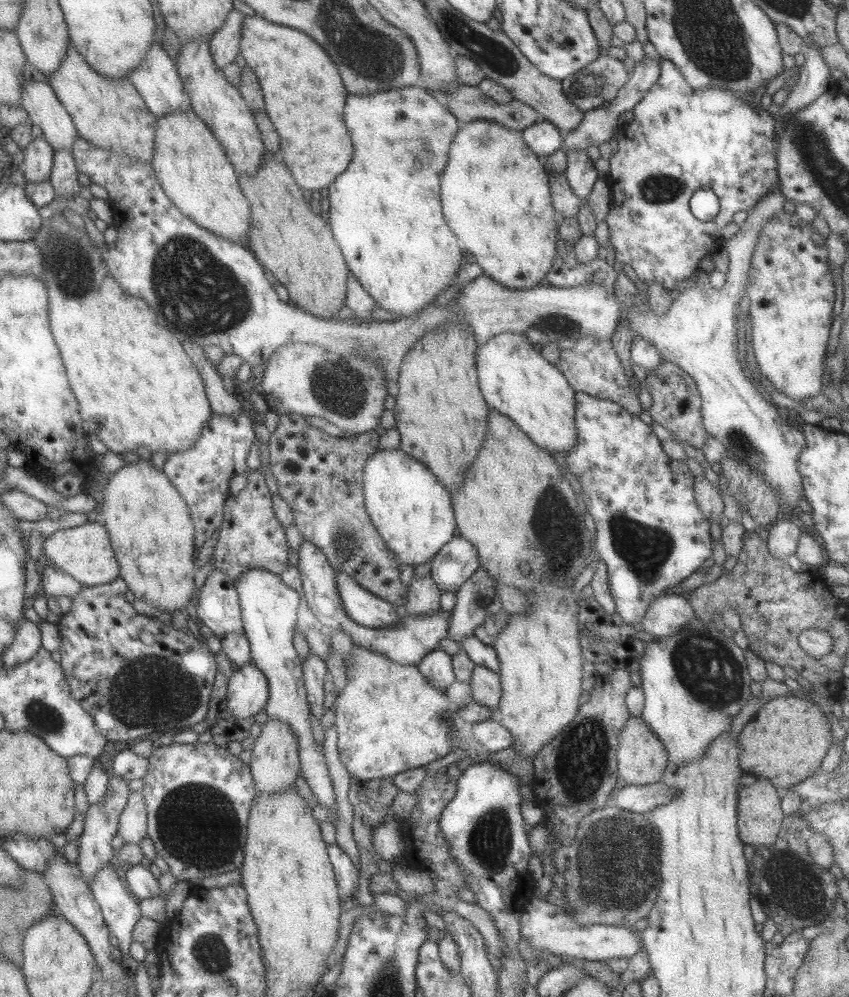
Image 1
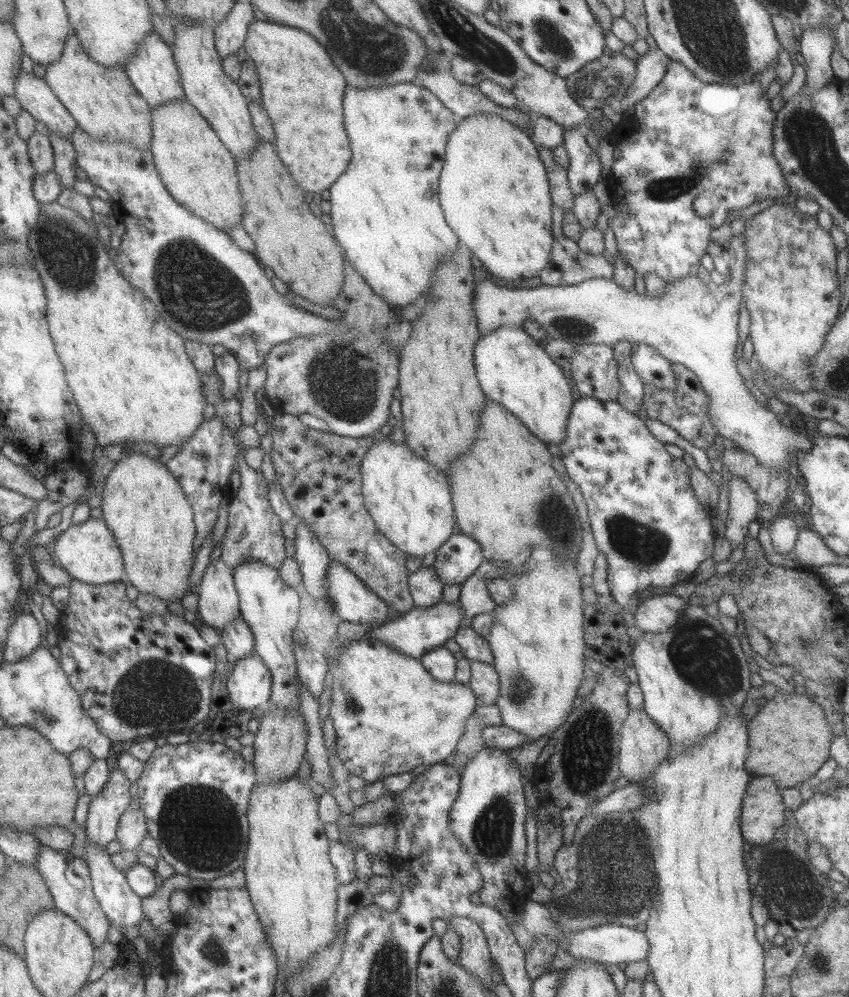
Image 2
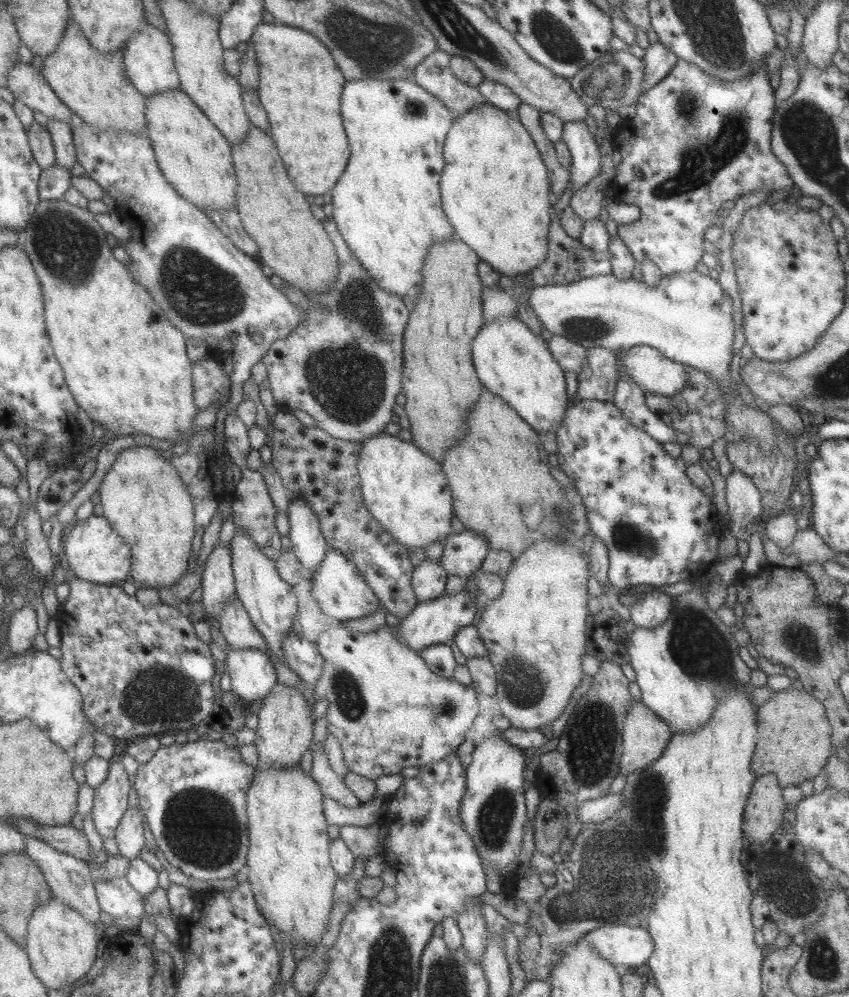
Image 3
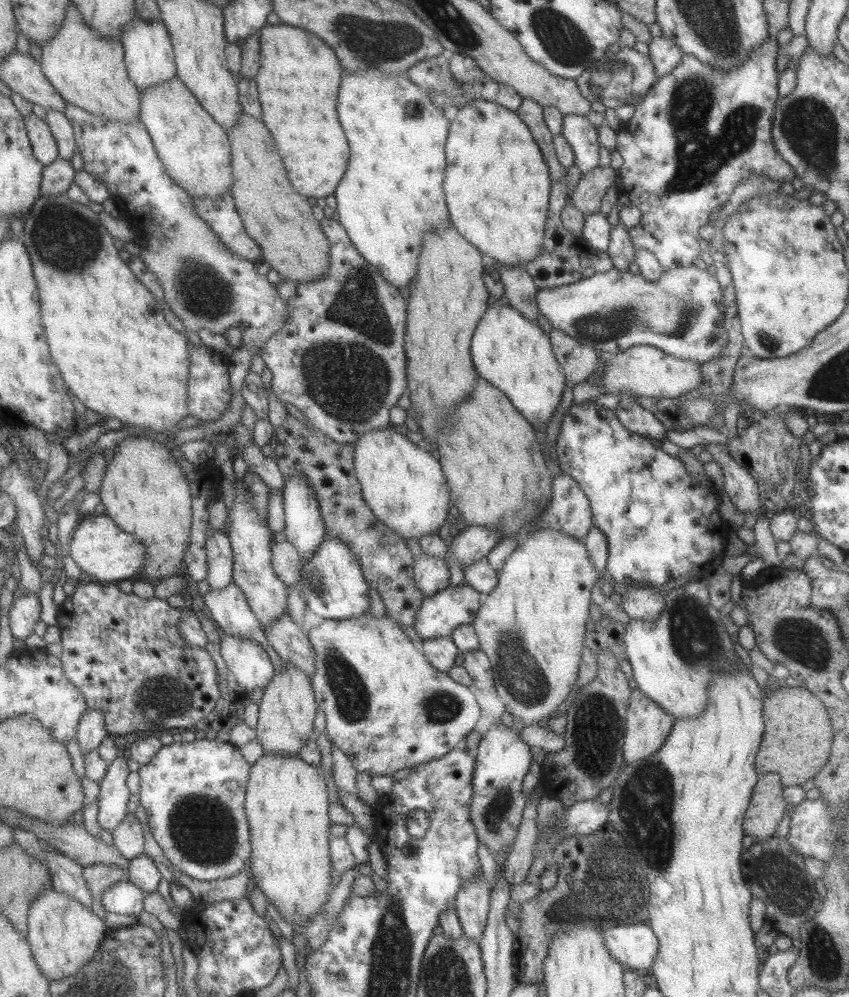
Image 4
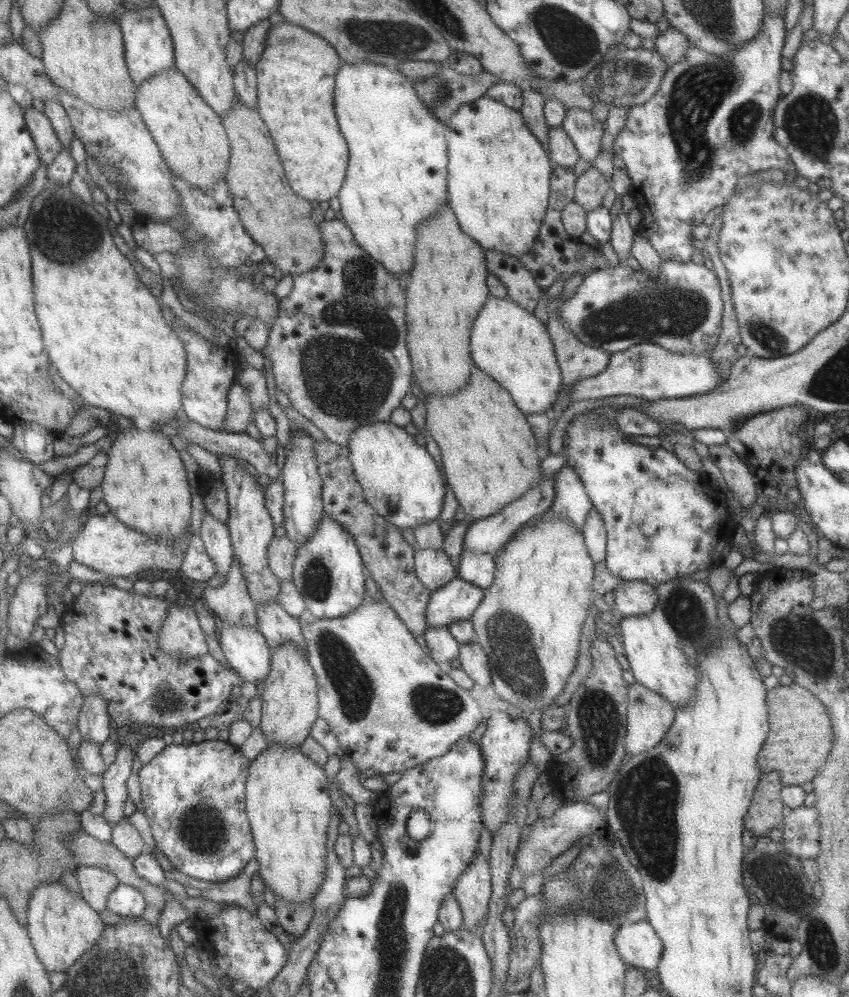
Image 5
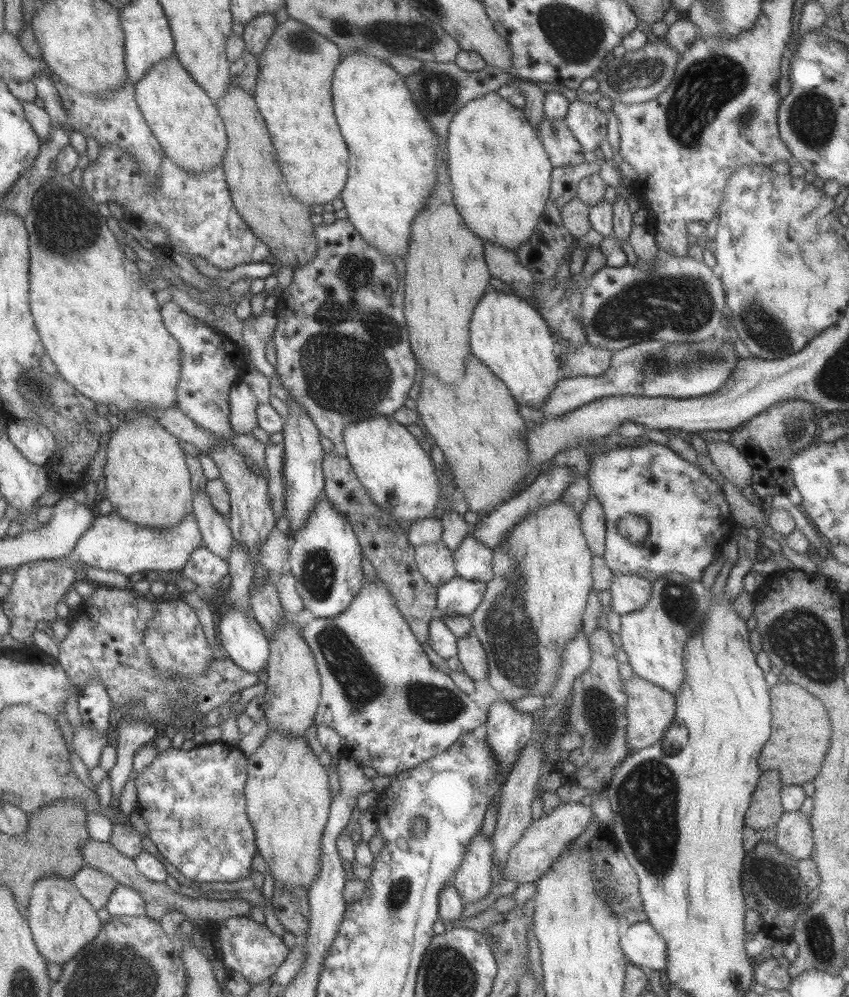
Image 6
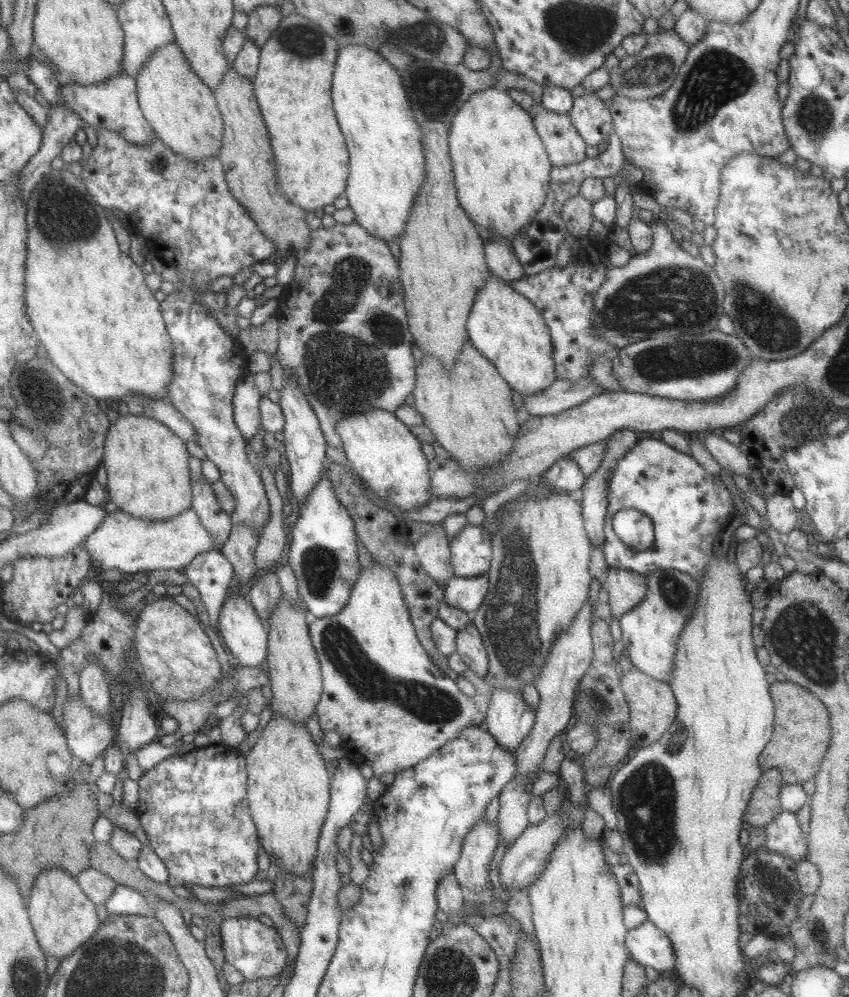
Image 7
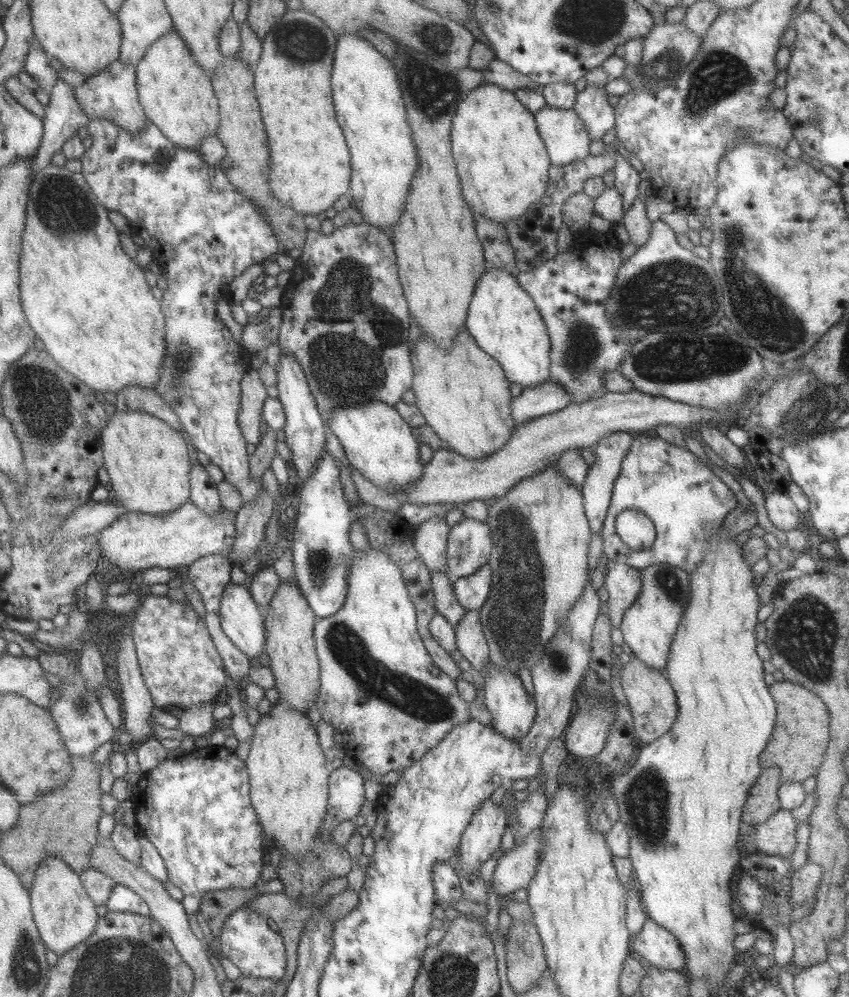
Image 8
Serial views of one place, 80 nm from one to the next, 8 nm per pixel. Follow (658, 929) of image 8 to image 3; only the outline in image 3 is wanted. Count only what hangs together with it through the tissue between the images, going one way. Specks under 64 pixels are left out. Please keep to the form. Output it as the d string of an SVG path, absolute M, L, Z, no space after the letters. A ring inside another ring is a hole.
M603 924L581 938L599 957L621 970L643 966L654 948L647 930L627 925Z

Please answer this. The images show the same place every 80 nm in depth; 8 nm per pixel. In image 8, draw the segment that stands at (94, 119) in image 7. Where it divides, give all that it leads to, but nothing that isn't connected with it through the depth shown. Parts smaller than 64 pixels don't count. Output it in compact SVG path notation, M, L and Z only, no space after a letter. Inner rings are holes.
M114 60L105 70L87 77L81 86L73 87L72 95L90 120L106 120L131 134L146 127L146 118L138 101L133 66Z

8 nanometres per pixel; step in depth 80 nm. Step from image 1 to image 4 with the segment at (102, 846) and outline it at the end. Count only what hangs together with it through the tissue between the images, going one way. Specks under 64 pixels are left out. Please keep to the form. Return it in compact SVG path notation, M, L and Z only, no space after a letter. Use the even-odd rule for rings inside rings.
M117 757L109 763L101 782L98 783L96 821L107 832L112 832L127 813L125 806L129 802L130 794L125 785L125 777L128 772L126 758Z

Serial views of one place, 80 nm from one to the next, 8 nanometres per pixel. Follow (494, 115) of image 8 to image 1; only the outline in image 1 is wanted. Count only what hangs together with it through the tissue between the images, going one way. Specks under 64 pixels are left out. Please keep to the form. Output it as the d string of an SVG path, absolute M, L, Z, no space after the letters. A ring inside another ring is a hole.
M471 120L467 127L458 129L453 137L448 150L448 161L441 176L441 206L443 206L443 216L451 232L458 238L463 251L469 252L475 257L475 262L482 268L482 274L491 280L498 282L505 288L521 290L525 288L535 288L539 285L539 280L546 278L547 271L551 268L556 257L555 244L557 244L558 214L552 207L550 197L550 187L548 184L548 174L542 167L541 158L535 156L530 148L523 142L522 136L517 131L511 131L492 120Z

